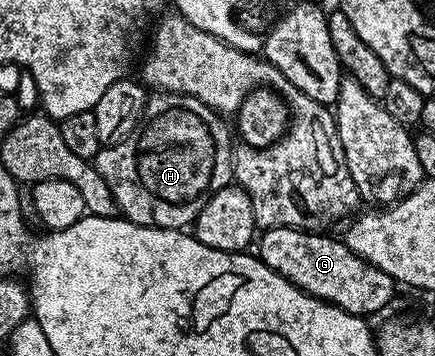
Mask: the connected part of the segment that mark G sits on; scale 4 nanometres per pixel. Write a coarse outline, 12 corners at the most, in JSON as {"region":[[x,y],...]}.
{"region":[[270,228],[258,256],[351,314],[384,310],[398,283],[339,237]]}

